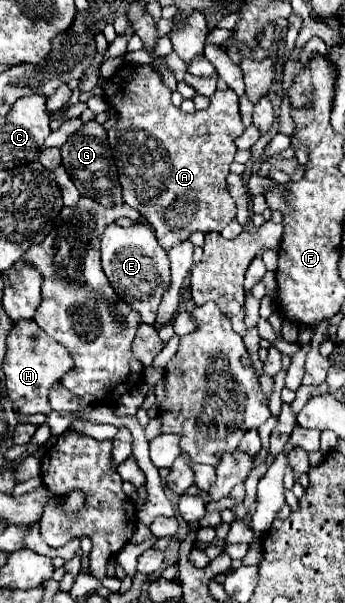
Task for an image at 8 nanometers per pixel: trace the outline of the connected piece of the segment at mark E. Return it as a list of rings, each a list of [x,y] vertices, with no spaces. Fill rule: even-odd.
[[[109,224],[101,234],[101,262],[115,294],[119,294],[123,302],[127,302],[141,314],[143,324],[155,324],[157,306],[163,294],[169,290],[171,274],[167,252],[159,246],[151,226],[133,224],[129,228],[123,228],[117,224]]]

